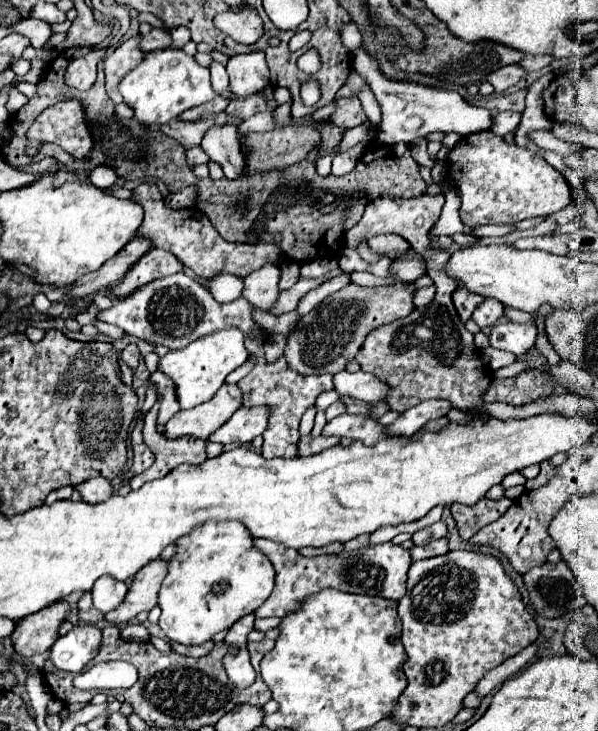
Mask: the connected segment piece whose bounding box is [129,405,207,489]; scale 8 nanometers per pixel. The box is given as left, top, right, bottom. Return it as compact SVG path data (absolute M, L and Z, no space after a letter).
M153 405L153 409L145 417L143 441L155 453L155 463L147 471L143 471L131 479L131 483L129 483L131 489L139 489L147 481L167 475L171 469L175 469L181 463L197 465L207 459L203 439L179 437L177 441L169 441L163 433L157 431L157 405Z

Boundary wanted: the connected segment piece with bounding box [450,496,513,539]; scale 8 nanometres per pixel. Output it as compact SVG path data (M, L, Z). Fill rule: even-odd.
M505 496L496 501L483 497L471 506L454 503L450 506L450 511L457 521L459 535L463 539L471 539L481 527L499 519L501 513L505 513L512 504L513 500Z

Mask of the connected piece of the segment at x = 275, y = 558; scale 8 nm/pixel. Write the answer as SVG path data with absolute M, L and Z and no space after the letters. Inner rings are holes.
M257 539L255 547L269 557L275 567L275 589L269 599L255 611L255 617L283 617L299 607L299 603L321 589L333 587L345 593L361 593L361 595L377 595L385 599L399 601L405 595L403 579L407 581L407 571L413 563L411 553L401 545L391 541L379 545L367 545L355 551L341 551L331 555L317 555L317 557L303 557L297 549L285 547L281 543L269 539Z

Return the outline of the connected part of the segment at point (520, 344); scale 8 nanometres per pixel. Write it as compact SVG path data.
M509 321L503 325L495 325L489 339L491 339L491 347L501 349L501 351L509 351L519 357L527 349L533 347L533 343L537 339L537 327Z

